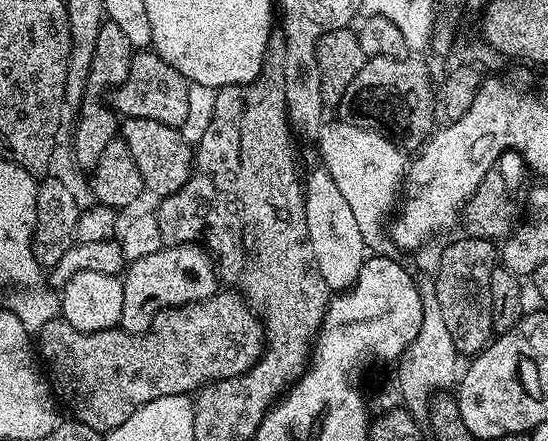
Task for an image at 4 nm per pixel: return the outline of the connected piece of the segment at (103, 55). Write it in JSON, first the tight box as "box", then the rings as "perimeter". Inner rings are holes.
{"box":[72,20,134,171],"perimeter":[[[105,20],[104,26],[98,33],[98,43],[95,47],[95,57],[90,65],[87,87],[84,89],[84,98],[81,101],[78,112],[80,119],[76,125],[76,138],[72,143],[76,147],[76,161],[85,171],[95,169],[96,164],[102,159],[102,153],[106,151],[106,143],[117,140],[118,114],[109,100],[110,94],[124,82],[126,75],[130,75],[130,63],[134,50],[130,39],[126,39],[125,33],[118,28],[118,23]]]}

